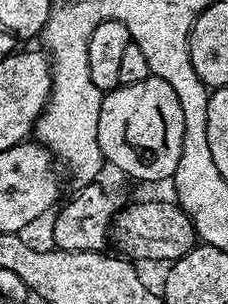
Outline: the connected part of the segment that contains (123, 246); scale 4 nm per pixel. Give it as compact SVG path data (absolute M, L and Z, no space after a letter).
M142 200L139 204L127 203L114 216L112 244L123 257L131 261L166 260L173 262L184 258L199 243L198 232L190 215L182 205L170 200Z

